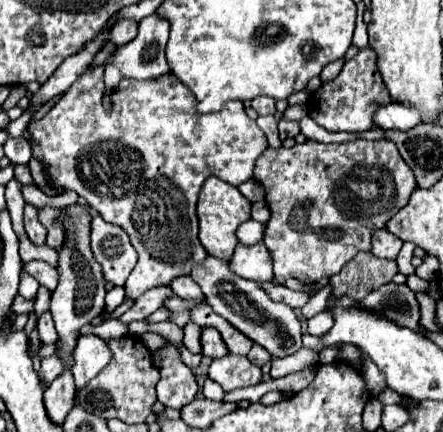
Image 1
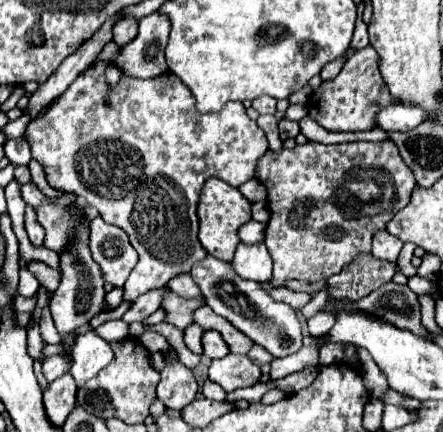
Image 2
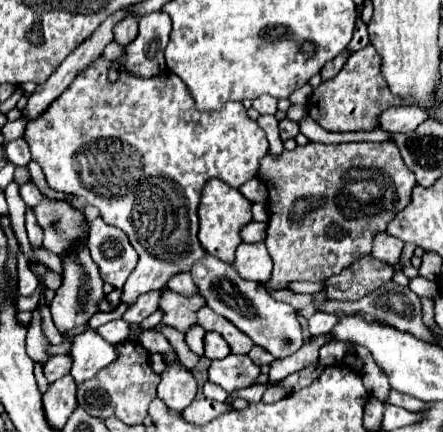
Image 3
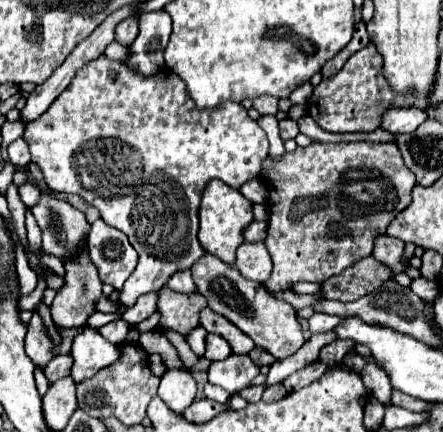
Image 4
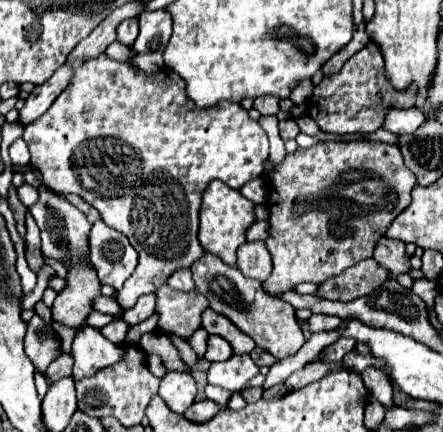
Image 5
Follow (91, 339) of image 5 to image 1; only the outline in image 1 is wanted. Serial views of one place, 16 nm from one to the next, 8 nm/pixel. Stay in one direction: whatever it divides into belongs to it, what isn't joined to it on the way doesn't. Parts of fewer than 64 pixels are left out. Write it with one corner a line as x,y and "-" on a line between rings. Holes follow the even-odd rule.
94,334
80,336
76,344
76,362
72,366
72,374
76,380
76,390
84,390
84,386
108,364
110,350
106,342

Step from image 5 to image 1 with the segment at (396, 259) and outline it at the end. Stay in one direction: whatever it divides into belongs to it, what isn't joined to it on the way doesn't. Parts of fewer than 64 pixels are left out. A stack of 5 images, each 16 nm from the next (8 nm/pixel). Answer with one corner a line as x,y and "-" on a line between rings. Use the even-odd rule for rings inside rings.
380,228
372,234
372,252
380,258
396,258
402,248
402,240
388,228

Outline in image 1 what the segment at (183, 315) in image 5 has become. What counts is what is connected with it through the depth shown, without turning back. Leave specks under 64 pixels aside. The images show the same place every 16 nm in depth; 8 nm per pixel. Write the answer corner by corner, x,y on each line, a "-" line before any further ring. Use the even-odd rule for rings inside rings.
172,296
172,300
168,300
168,304
164,306
172,310
172,322
176,322
178,326
184,326
186,322
190,322
188,306
194,306
194,304
196,302
188,302
188,300
180,300
178,296

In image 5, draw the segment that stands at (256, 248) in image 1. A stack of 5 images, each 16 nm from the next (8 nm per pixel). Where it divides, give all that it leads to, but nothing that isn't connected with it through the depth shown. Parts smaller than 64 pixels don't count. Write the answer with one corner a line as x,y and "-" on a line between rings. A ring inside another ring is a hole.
244,242
238,248
236,268
246,276
258,282
264,282
272,272
270,252
264,242

